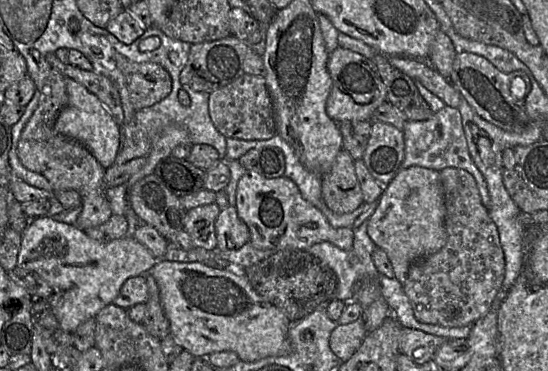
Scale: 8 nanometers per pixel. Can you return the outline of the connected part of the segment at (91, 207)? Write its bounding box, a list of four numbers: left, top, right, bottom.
[17,50,112,230]

